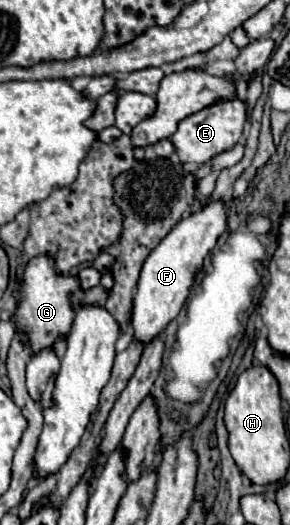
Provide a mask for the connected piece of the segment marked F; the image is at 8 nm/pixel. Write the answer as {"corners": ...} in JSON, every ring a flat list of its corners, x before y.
{"corners":[[222,199,210,201,200,211,180,219,176,227,172,227,170,233,150,251,140,271,132,311,134,335,138,335,142,343,148,343,156,335,160,335,166,329,166,325,178,315,190,293,196,273,202,269,206,255,216,245,218,237,226,231,226,219,228,219,226,203]]}

